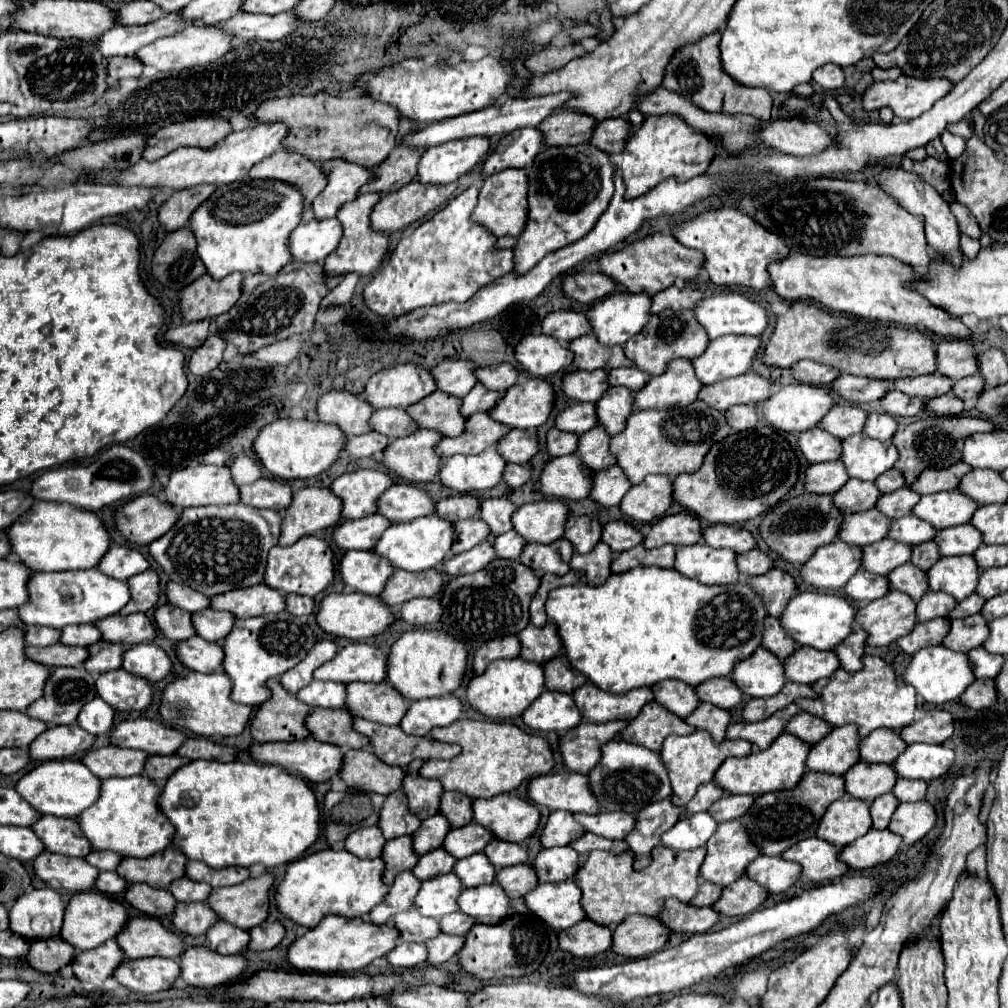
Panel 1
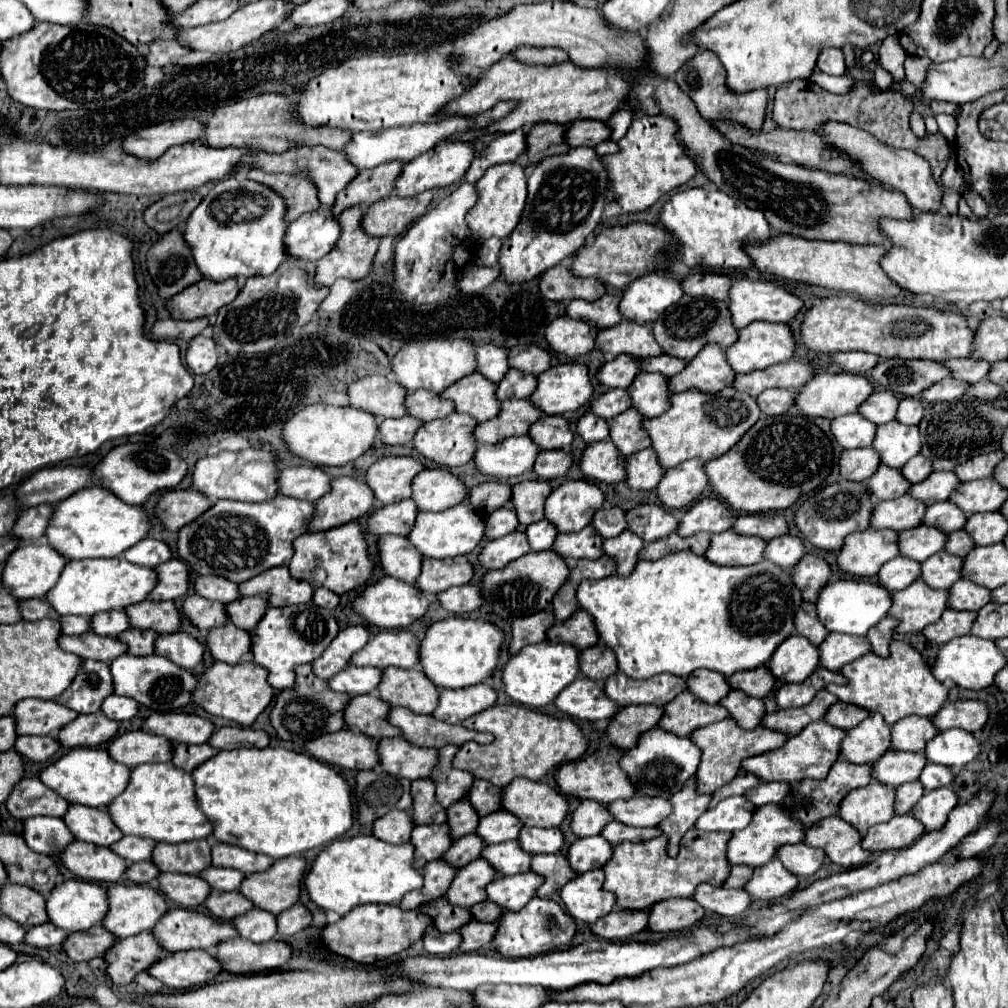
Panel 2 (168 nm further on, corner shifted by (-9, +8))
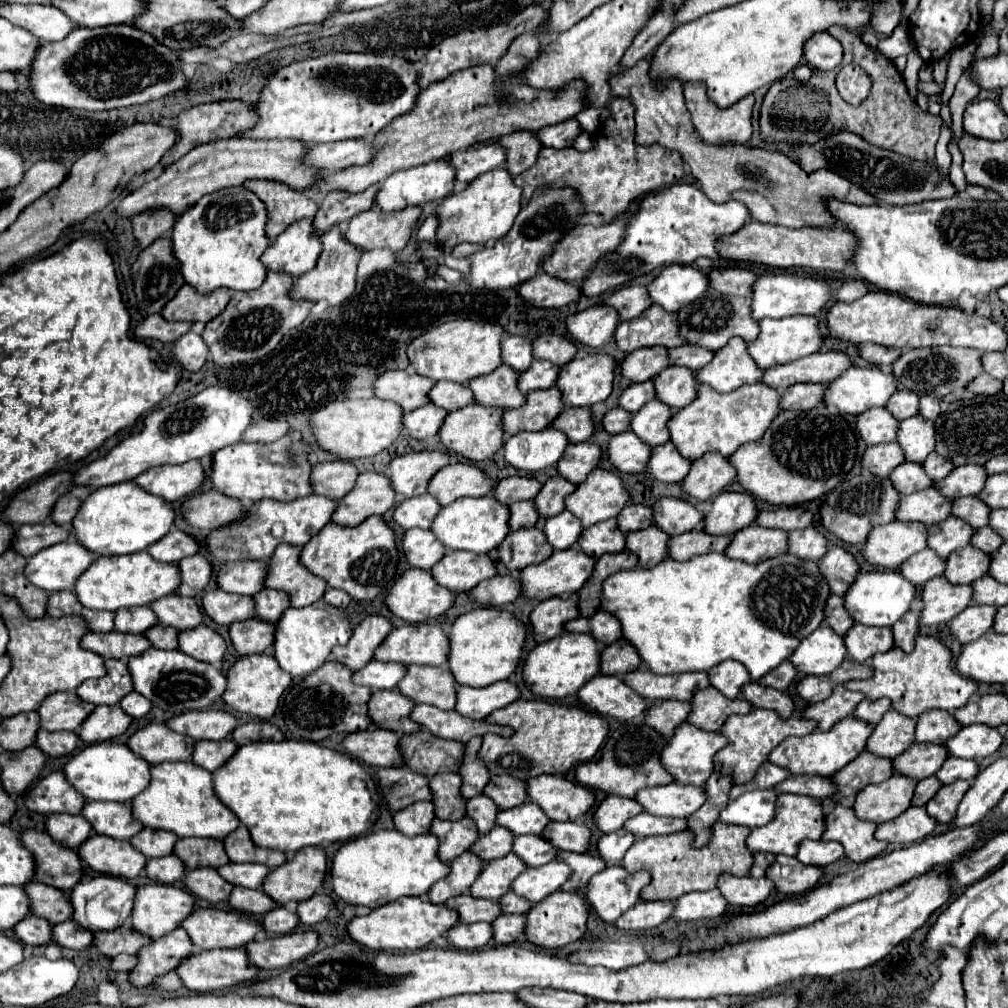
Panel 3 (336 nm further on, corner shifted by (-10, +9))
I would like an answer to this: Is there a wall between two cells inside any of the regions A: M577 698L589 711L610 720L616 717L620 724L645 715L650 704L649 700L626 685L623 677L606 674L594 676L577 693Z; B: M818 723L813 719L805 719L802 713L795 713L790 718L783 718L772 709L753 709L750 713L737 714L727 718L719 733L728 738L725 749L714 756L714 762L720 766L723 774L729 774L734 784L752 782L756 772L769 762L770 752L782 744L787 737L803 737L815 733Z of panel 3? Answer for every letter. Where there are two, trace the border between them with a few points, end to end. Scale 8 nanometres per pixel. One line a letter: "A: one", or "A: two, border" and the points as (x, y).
A: one
B: one

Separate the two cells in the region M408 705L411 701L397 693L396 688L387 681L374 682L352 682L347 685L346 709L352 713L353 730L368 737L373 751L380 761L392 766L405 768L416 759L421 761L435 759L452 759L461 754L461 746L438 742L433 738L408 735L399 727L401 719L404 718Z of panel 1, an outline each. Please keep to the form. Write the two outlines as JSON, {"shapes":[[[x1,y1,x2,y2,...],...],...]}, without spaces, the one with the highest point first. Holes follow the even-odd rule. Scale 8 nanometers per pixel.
{"shapes":[[[387,681,352,682,347,685,346,709,354,718,363,718,385,726,397,726,411,701,397,693]],[[363,718,353,719,353,730,356,730,363,736,368,737,373,751,380,761,392,766,399,766,405,768,410,762,416,759,421,761,435,760,435,759,452,759,461,754,461,746,457,744,449,744,446,742,438,742,433,738,425,738,423,736,408,735,397,726,385,726,384,724,377,724]]]}

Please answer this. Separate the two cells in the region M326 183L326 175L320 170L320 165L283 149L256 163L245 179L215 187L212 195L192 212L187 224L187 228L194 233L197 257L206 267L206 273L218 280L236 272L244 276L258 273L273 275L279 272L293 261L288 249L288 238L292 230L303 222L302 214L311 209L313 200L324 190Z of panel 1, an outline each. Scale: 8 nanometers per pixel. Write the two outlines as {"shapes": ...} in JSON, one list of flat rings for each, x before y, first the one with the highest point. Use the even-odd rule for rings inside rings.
{"shapes":[[[278,150,248,172,247,178,274,180,290,184,303,195,303,213,311,209,316,196,324,190,327,179,320,165,293,151]],[[238,179,231,184,215,187,214,192,192,212,187,228,194,233,197,257,206,267,206,273,215,280,240,272,242,275,273,275,293,261,288,249,292,230,303,222,303,195,296,187,274,180]]]}

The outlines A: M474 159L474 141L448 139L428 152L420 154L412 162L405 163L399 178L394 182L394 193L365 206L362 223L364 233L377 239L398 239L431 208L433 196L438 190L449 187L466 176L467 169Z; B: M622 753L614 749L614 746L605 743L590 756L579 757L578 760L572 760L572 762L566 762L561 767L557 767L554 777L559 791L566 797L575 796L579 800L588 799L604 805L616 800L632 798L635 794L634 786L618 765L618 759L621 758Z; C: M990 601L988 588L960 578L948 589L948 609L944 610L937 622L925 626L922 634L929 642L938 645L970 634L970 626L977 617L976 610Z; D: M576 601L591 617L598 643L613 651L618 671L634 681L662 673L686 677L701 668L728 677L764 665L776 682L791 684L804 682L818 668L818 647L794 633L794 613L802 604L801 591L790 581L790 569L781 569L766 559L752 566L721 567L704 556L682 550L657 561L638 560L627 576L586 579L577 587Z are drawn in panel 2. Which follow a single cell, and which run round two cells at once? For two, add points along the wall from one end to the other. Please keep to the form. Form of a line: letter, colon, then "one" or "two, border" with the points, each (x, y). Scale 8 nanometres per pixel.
A: two, border (438, 189), (426, 189), (415, 196), (402, 196), (394, 193)
B: one
C: two, border (948, 608), (962, 610), (975, 612)
D: two, border (793, 633), (774, 650), (764, 665)

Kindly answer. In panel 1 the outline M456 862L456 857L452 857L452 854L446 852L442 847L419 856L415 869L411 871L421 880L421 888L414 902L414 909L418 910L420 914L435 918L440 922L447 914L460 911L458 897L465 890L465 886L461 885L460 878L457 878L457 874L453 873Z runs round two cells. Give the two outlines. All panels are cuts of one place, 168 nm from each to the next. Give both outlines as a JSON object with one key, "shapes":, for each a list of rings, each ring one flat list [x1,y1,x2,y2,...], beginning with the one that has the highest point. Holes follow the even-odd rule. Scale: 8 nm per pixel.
{"shapes":[[[440,847,426,855,419,856,415,869,411,871,419,880,426,881,426,879,450,873,456,862,456,857,452,857,452,854]],[[451,871,435,878,421,881,421,888,416,895,414,909,429,918,441,921,447,914,460,911,458,897,465,890,460,878]]]}

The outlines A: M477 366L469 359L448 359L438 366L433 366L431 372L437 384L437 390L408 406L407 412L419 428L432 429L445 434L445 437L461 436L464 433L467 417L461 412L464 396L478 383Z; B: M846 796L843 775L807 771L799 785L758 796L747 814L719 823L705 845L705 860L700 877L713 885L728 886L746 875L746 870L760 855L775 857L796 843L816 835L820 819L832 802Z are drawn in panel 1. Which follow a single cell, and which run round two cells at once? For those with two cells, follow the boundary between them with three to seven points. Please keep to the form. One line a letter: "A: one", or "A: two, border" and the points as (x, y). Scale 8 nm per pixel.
A: two, border (437, 389), (450, 393), (462, 399)
B: two, border (739, 819), (750, 837), (761, 854)

